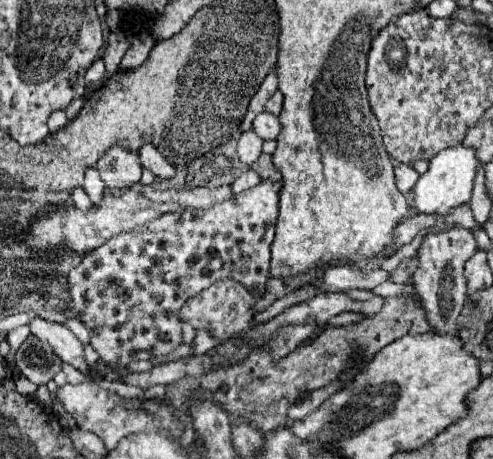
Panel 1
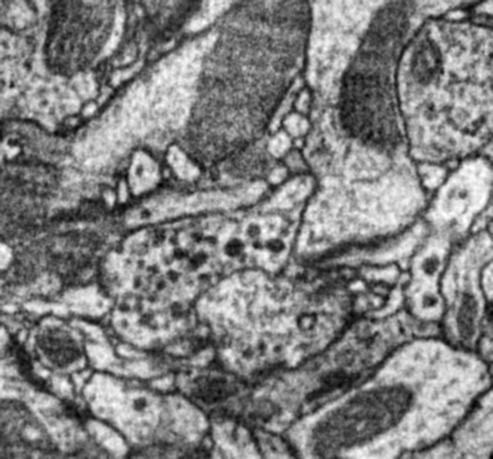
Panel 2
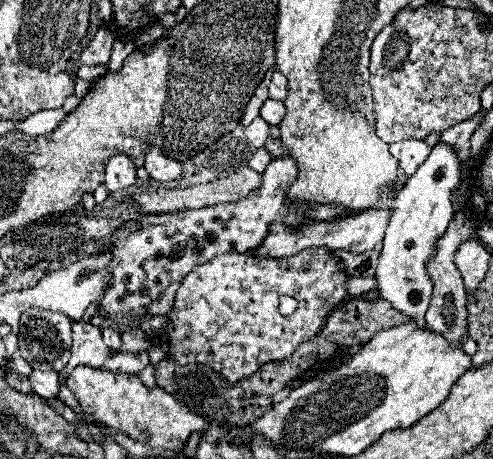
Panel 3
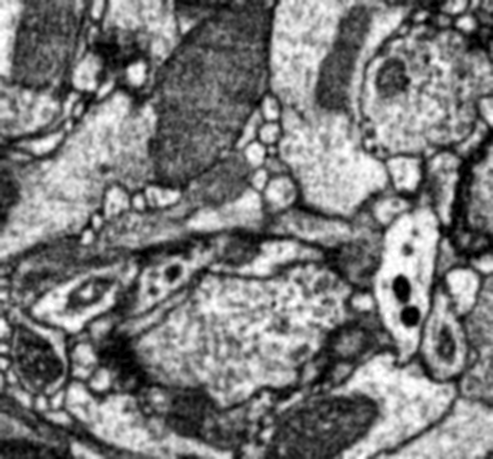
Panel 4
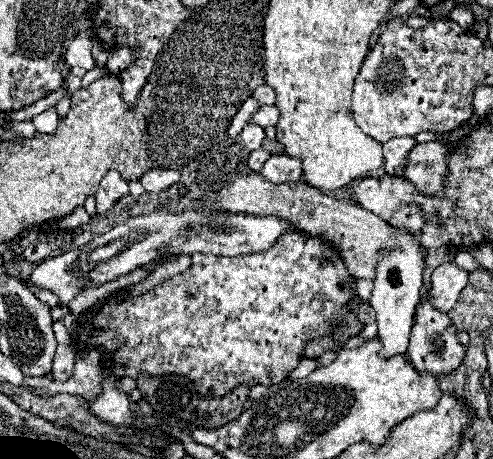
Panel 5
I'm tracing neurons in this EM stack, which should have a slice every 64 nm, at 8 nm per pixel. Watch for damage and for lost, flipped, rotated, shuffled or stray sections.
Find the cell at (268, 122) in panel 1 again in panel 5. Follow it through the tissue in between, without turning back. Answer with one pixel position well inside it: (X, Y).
(268, 116)

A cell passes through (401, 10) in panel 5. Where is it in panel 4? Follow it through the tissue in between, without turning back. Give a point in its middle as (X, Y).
(423, 15)

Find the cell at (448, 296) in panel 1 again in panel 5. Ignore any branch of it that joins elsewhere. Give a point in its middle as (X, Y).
(434, 348)

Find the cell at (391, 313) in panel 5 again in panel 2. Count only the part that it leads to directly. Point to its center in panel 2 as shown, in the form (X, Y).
(452, 208)

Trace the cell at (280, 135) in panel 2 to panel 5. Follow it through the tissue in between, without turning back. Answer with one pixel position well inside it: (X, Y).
(253, 135)

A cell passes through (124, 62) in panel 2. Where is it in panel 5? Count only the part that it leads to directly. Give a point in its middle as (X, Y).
(79, 53)

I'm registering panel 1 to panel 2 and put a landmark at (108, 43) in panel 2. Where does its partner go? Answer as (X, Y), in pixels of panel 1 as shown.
(77, 55)

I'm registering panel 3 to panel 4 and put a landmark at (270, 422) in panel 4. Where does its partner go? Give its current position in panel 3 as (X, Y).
(273, 403)

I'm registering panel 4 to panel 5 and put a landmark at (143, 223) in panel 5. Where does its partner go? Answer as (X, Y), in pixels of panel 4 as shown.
(149, 246)

